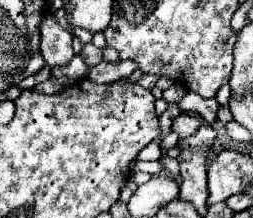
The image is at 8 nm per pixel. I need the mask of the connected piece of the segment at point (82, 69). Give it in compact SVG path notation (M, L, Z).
M74 55L68 65L52 68L51 74L56 78L67 76L72 80L80 80L86 77L89 69L90 67L84 63L83 59L79 55Z

